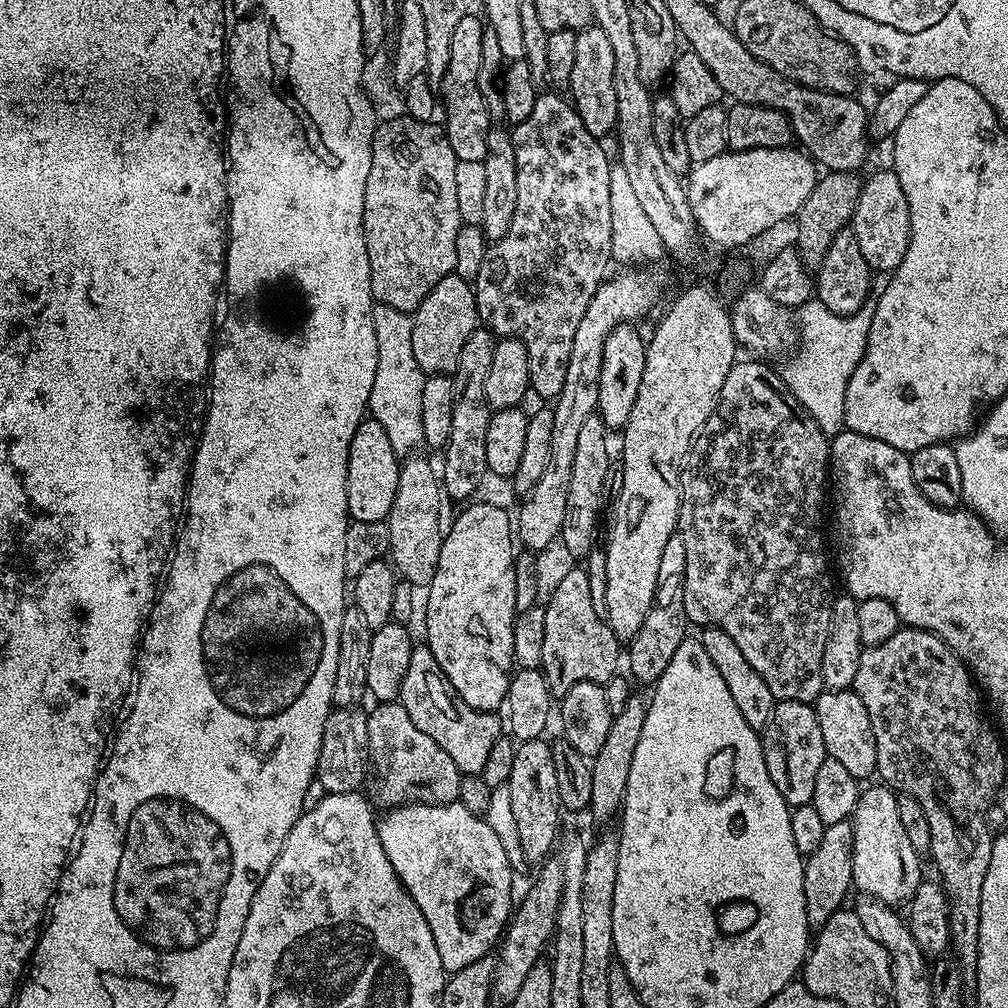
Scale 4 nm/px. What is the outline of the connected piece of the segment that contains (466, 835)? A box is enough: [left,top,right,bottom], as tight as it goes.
[376,802,514,974]

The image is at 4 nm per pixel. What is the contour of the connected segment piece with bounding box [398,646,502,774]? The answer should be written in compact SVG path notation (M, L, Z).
M426 646L413 647L410 654L410 667L406 669L406 678L402 678L402 690L398 701L406 714L410 714L410 722L434 738L450 758L454 758L454 766L462 774L479 774L482 766L486 766L486 758L502 735L502 720L496 712L480 712L471 708L461 696L450 686L450 682L438 666L438 658Z

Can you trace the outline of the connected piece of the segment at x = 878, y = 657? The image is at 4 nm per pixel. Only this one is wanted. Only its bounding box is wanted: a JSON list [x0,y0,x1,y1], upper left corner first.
[851,626,1006,989]

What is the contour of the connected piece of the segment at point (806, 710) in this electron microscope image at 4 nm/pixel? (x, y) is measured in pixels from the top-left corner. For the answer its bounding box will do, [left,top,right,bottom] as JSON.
[762,701,826,809]

